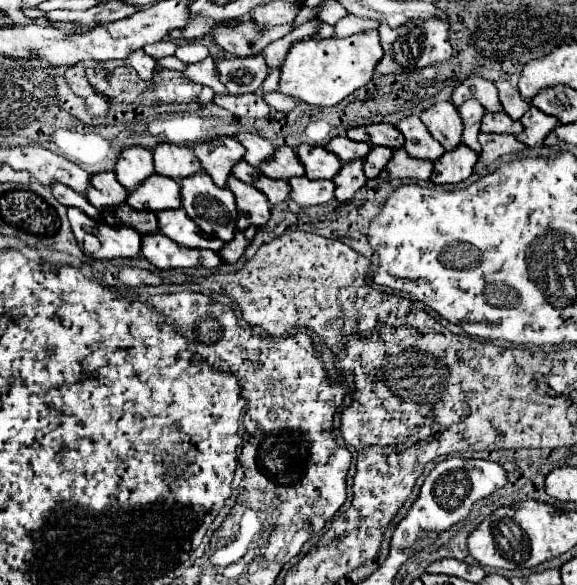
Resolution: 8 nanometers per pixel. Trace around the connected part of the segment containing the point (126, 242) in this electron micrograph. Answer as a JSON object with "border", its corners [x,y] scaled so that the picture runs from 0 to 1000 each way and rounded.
{"border":[[[177,378],[166,388],[166,405],[177,422],[159,436],[163,443],[236,439],[243,432],[243,398],[229,388],[194,388]]]}

